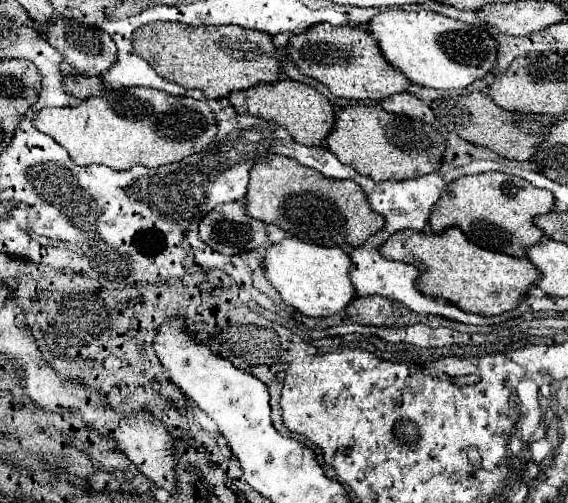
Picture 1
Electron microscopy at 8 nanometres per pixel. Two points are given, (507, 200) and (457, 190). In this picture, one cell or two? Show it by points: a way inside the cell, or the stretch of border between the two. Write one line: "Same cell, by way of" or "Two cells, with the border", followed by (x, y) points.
Same cell, by way of (482, 195)

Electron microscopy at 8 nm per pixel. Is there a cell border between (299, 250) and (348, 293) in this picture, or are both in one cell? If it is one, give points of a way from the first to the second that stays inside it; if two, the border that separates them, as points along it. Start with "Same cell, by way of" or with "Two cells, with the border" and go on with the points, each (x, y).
Same cell, by way of (320, 271)

